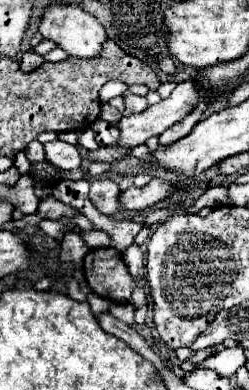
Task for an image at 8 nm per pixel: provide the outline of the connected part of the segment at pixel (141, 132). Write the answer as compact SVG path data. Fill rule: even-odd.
M185 80L181 84L177 84L177 88L173 90L173 94L165 100L161 100L159 104L155 106L149 106L145 112L141 114L129 114L129 116L123 116L119 120L119 140L115 146L99 146L97 150L91 150L87 152L87 158L93 160L93 162L107 162L107 164L117 164L121 162L123 158L127 158L131 154L131 150L139 144L145 144L151 136L159 136L161 132L165 132L167 128L171 128L175 122L179 122L183 116L187 116L193 108L193 104L197 104L197 100L201 98L203 92L199 92L199 86L195 80Z

